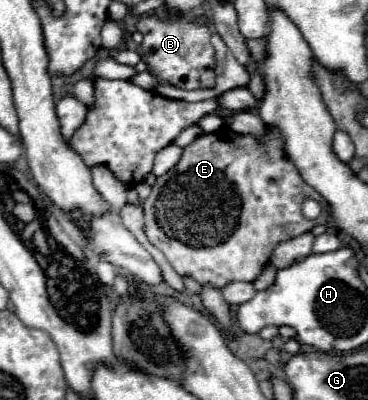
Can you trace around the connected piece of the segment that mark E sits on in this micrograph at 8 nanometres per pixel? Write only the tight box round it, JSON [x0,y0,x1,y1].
[145,126,327,288]

